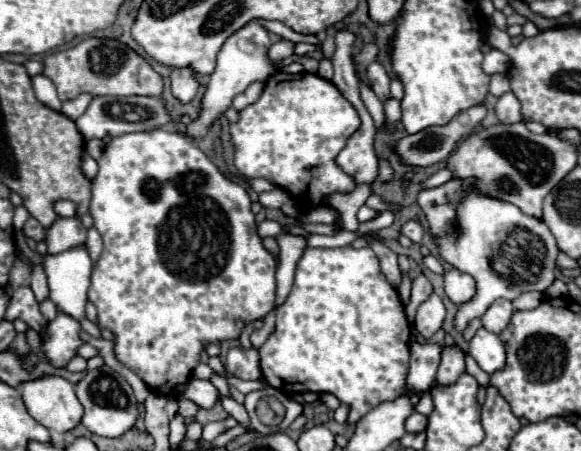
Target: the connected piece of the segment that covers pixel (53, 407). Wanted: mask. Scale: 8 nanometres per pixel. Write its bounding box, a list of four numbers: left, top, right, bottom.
[20,375,84,433]

